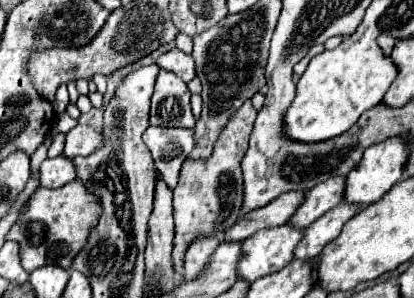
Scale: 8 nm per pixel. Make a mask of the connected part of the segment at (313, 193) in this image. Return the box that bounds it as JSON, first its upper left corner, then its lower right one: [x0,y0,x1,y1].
[291,176,347,228]

